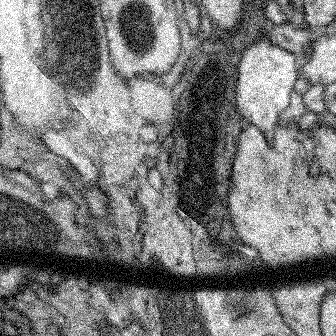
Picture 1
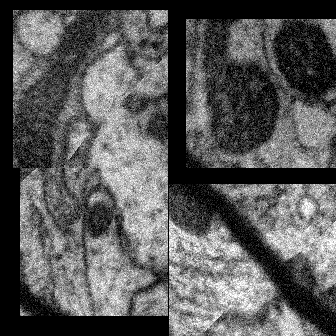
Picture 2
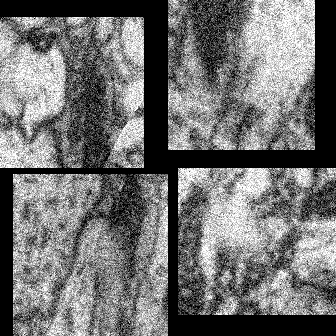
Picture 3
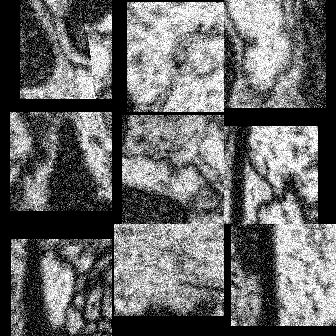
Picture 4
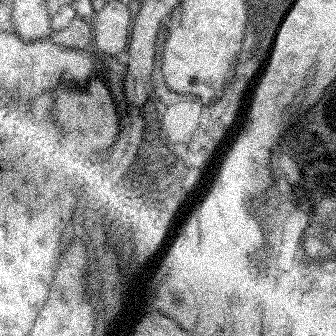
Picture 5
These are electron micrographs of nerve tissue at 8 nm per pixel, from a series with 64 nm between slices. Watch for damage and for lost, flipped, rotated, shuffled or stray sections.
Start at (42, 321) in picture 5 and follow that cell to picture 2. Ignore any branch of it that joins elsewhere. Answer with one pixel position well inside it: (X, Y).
(110, 278)

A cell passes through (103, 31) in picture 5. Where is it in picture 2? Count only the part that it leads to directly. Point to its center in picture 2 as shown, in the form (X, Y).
(41, 33)

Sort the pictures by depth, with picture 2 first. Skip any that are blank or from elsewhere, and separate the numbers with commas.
2, 4, 1, 3, 5

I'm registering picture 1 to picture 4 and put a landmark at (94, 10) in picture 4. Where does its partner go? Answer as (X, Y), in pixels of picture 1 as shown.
(147, 41)

